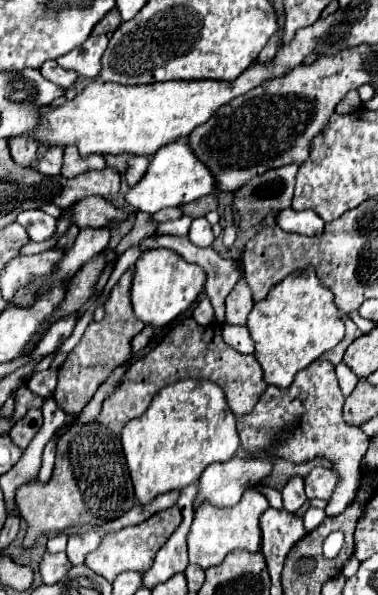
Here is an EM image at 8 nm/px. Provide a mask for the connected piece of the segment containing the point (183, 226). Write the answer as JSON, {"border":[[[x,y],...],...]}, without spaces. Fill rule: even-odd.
{"border":[[[182,216],[182,218],[178,218],[178,220],[172,220],[172,222],[164,222],[164,224],[160,224],[160,228],[156,230],[156,234],[160,234],[162,230],[174,232],[176,236],[180,236],[180,234],[188,234],[190,224],[192,224],[192,220],[190,220],[188,216]]]}

